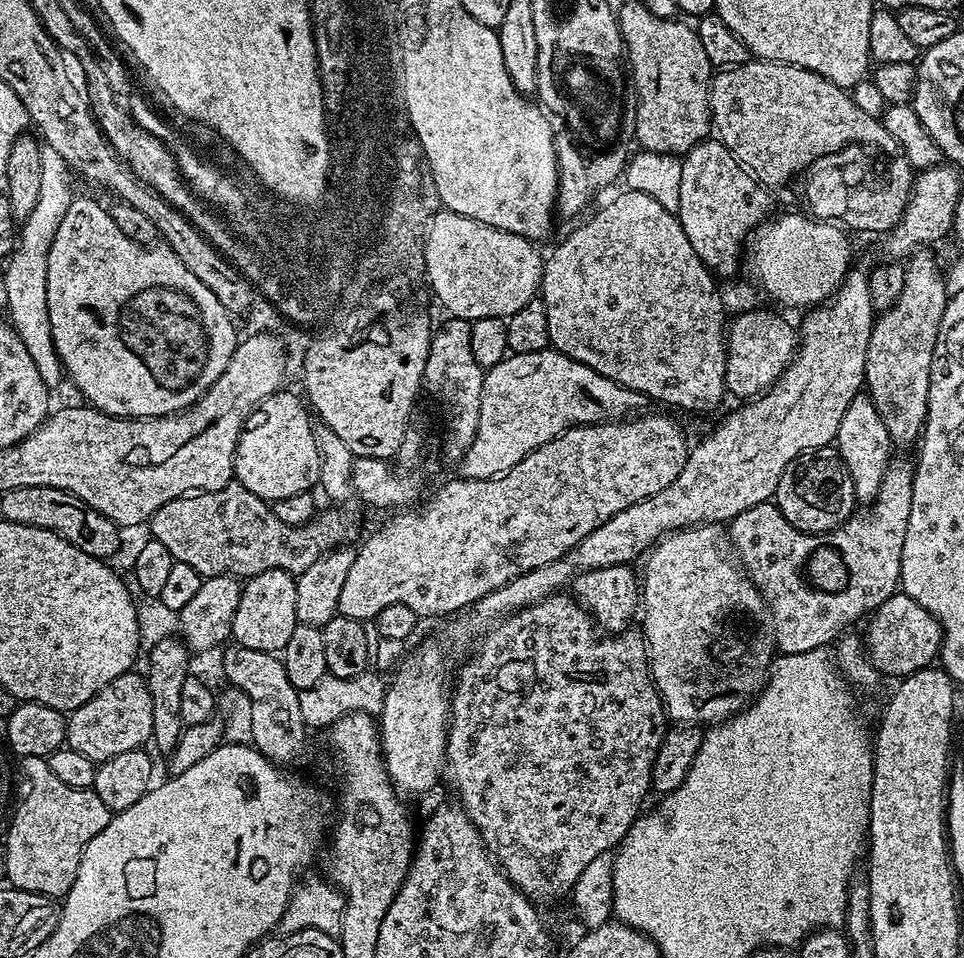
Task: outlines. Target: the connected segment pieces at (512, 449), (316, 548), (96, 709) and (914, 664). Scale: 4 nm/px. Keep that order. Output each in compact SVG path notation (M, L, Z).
M551 346L534 350L534 354L513 352L485 371L478 430L474 434L474 442L470 442L470 450L466 450L458 462L459 475L465 480L495 480L518 466L518 462L538 450L538 446L558 438L566 430L581 424L610 424L632 418L643 413L647 409L644 407L649 407L649 404L648 397L638 390L623 388L618 382L606 378L606 374L598 374L598 370L582 366L582 362L574 362L574 358Z
M233 482L222 486L222 490L179 496L166 502L152 516L150 536L170 550L173 560L194 566L202 578L247 578L266 570L299 574L310 570L318 558L351 541L352 524L347 514L336 508L339 507L332 506L329 512L317 511L310 522L290 526L272 512L269 501Z
M133 670L114 678L90 702L78 706L67 717L67 747L86 754L94 761L109 760L114 754L126 754L126 750L144 748L151 741L154 726L154 706L150 706L148 681L139 671Z
M902 590L897 591L877 608L867 624L866 634L864 633L862 638L865 652L877 673L881 675L903 678L919 669L927 668L937 659L943 644L940 623Z

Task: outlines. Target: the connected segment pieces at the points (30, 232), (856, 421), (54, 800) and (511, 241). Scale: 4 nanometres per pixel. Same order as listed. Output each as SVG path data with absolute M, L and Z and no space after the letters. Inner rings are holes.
M42 146L39 150L42 163L41 189L38 190L37 205L22 221L18 230L16 248L7 259L4 266L6 274L6 311L9 312L8 321L19 336L19 340L30 353L34 360L34 366L42 377L43 384L49 390L56 390L61 380L64 380L64 371L56 356L56 347L53 344L53 335L50 332L49 306L46 299L46 267L49 266L50 246L54 237L58 234L59 223L63 215L69 209L71 201L63 191L54 191L53 198L49 198L49 192L53 191L50 184L50 174L62 174L67 177L70 169L64 159L58 154L58 150Z
M867 394L855 396L850 406L846 406L846 414L842 414L834 448L837 448L835 451L838 453L838 459L844 463L854 482L857 501L864 506L871 504L888 473L888 462L893 459L894 445L886 430L886 422L882 422L882 414L878 414L874 402Z
M25 756L22 764L28 779L28 793L17 806L8 828L8 841L2 848L6 858L2 872L8 875L7 883L13 888L63 898L70 886L74 886L74 878L78 878L78 866L86 846L112 821L114 814L91 788L74 790L74 786L65 786L50 771L45 757Z
M441 210L428 221L424 234L424 276L427 287L434 290L439 307L448 311L449 317L473 322L480 319L507 318L518 314L526 302L537 299L540 280L544 276L544 260L533 241L494 226L466 218L457 212Z

